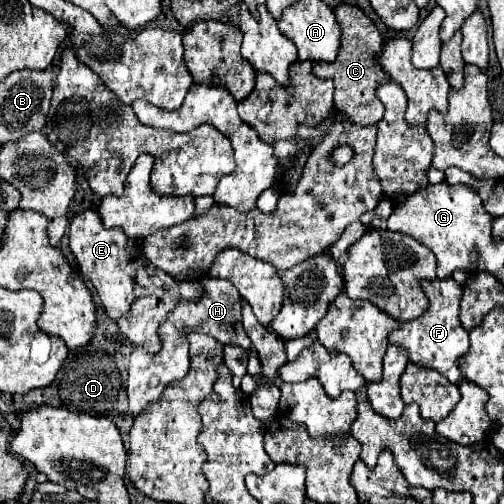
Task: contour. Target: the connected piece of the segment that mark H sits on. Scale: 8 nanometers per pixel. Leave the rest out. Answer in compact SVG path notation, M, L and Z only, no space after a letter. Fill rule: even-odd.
M202 277L200 285L204 287L204 293L198 301L180 301L174 311L168 313L166 321L160 325L158 335L162 339L162 349L156 355L146 353L142 347L134 349L132 355L128 357L128 405L132 417L140 415L146 405L152 405L160 399L164 387L172 383L174 379L182 379L190 367L190 357L188 357L188 339L186 335L194 329L200 329L212 337L216 337L220 343L232 343L240 345L244 349L250 349L250 339L242 329L242 315L238 307L238 291L234 291L234 285L226 283L224 279L214 279L214 277Z

